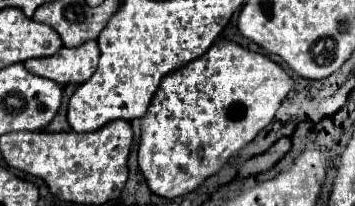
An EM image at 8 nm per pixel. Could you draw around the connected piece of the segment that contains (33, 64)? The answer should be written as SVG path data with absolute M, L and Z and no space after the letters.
M90 40L78 48L62 46L62 50L58 50L54 56L48 58L30 58L28 62L24 62L24 66L30 72L42 78L50 78L58 84L70 84L70 82L82 84L96 72L98 58L100 58L98 44Z

